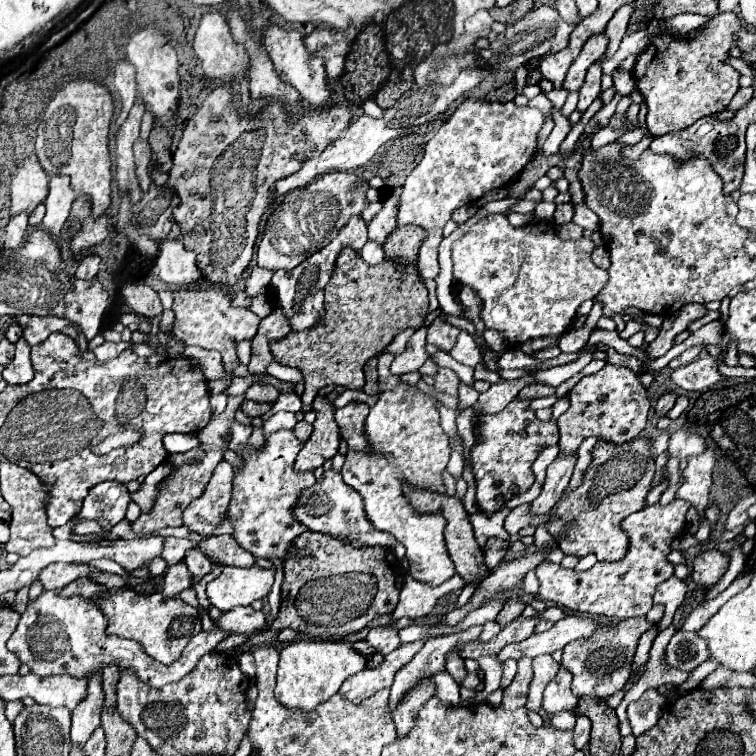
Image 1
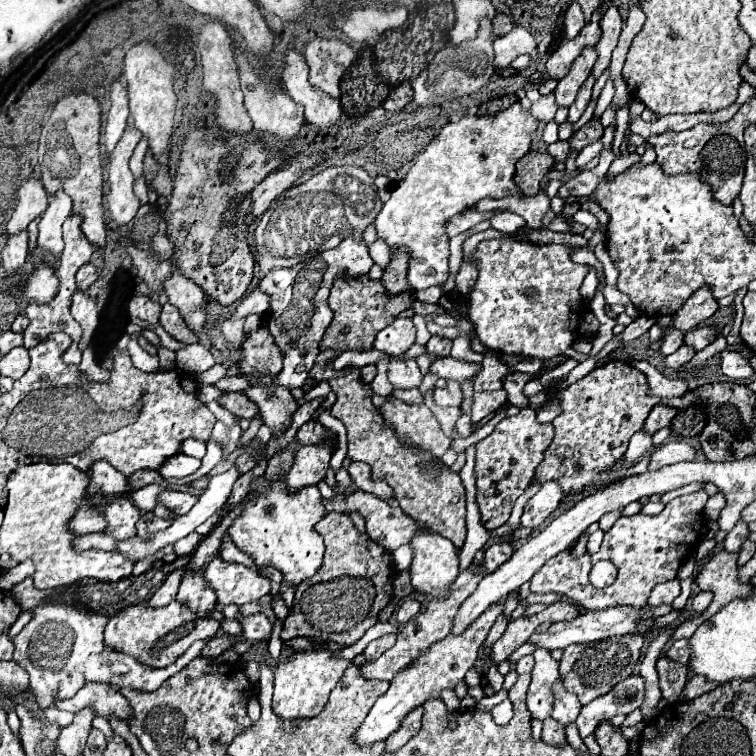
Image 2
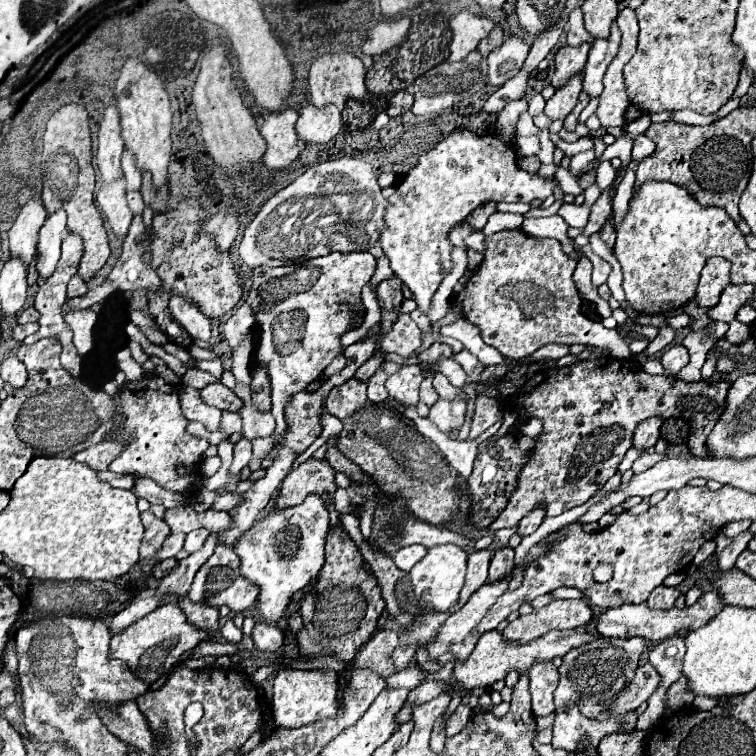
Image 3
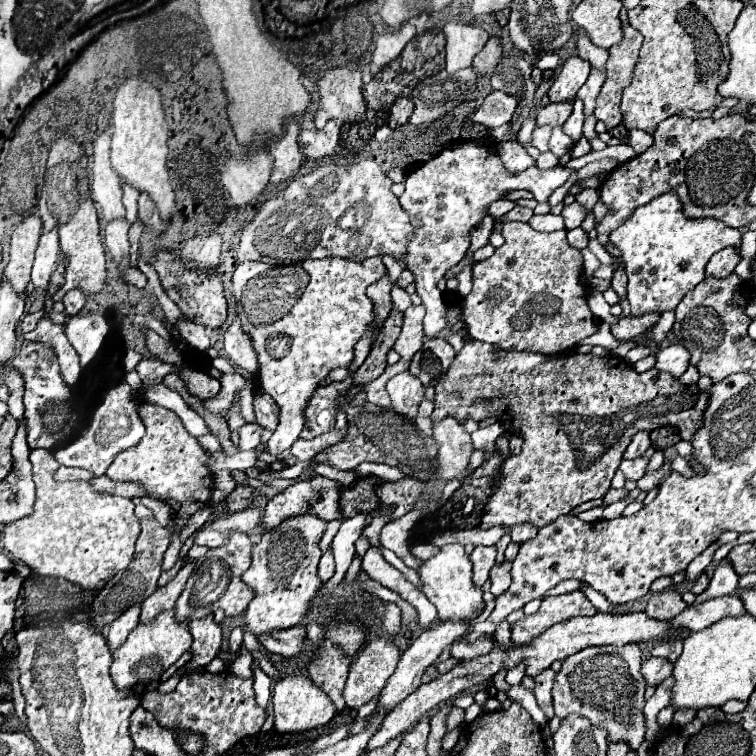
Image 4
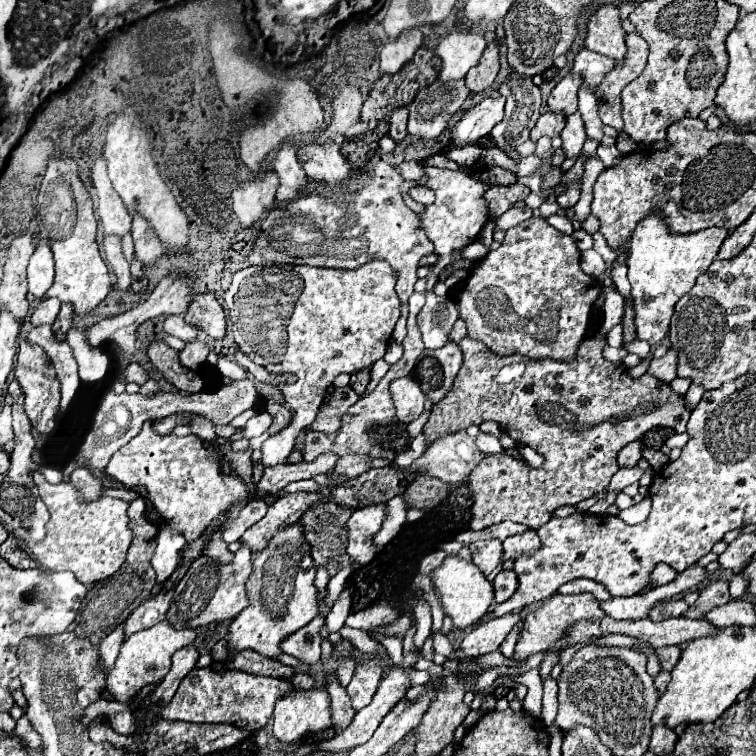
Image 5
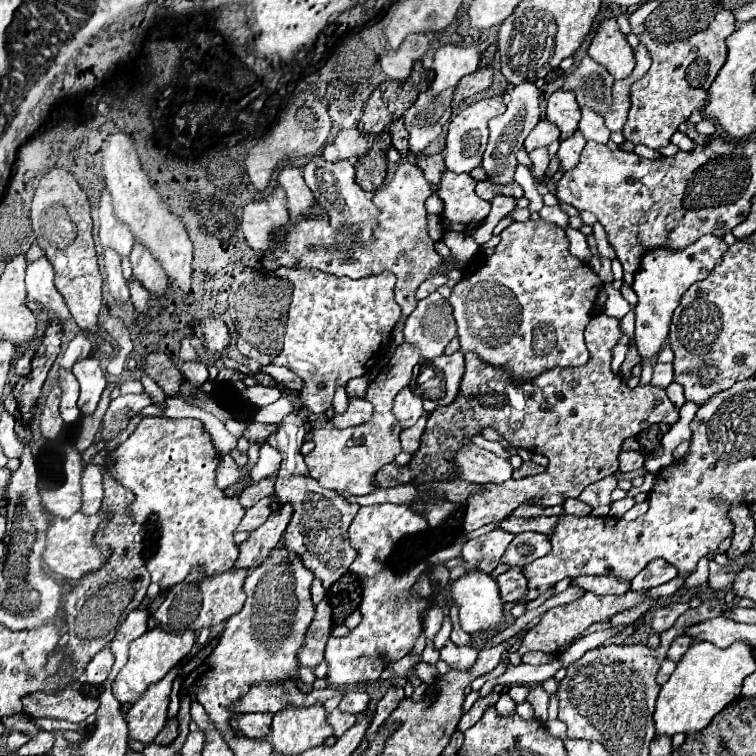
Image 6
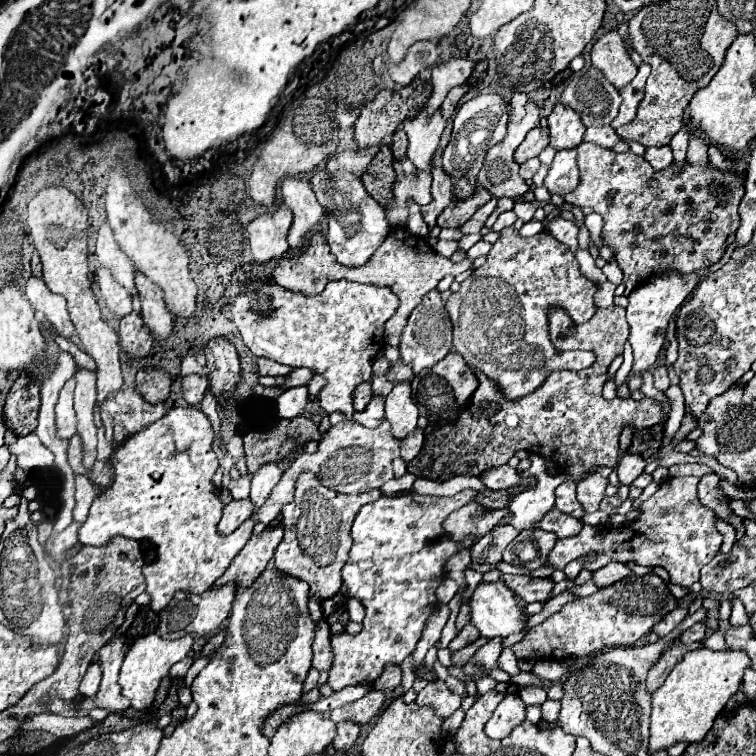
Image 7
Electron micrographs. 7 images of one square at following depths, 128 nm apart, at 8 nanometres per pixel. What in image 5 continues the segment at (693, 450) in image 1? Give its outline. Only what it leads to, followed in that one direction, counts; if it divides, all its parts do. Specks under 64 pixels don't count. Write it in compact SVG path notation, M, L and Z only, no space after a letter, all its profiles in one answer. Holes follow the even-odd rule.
M634 466L634 468L620 468L620 470L612 476L612 480L610 480L608 488L606 488L604 492L598 492L598 494L596 494L598 502L604 502L604 500L608 498L608 494L610 494L610 492L620 492L624 486L638 482L642 474L644 474L644 470L638 468L638 466Z

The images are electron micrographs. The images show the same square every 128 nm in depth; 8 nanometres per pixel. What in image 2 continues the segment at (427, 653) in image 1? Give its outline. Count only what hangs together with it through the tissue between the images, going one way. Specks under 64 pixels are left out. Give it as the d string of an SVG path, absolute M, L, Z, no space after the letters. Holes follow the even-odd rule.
M492 604L484 614L480 614L474 620L474 624L470 624L466 628L466 632L462 632L458 636L452 634L446 640L440 640L438 644L434 644L428 650L426 656L422 656L416 664L412 664L412 668L398 672L394 676L394 680L390 682L390 688L376 700L376 704L368 712L364 726L360 726L356 730L356 736L352 736L356 740L356 744L364 746L364 744L374 744L374 742L386 740L392 732L396 732L396 728L400 728L400 724L402 724L404 716L408 716L408 712L416 710L430 698L440 698L442 690L454 690L456 684L464 680L464 674L474 666L478 648L482 646L484 638L488 636L490 628L496 622L496 618L500 616L500 612L504 612L504 604Z

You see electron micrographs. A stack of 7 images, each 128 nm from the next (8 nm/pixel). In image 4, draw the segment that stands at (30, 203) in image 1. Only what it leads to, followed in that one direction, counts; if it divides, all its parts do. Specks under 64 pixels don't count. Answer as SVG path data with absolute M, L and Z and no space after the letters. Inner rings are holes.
M28 216L14 230L10 240L10 260L8 266L4 268L4 280L8 280L12 290L20 296L26 294L26 286L30 282L30 268L40 234L42 234L42 220L38 216Z

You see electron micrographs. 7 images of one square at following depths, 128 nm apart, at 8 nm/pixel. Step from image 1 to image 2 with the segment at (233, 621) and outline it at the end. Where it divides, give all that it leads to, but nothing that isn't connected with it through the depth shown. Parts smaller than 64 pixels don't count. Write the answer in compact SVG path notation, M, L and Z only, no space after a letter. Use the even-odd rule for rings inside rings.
M254 614L248 618L240 618L246 640L266 640L272 634L272 622L264 614Z

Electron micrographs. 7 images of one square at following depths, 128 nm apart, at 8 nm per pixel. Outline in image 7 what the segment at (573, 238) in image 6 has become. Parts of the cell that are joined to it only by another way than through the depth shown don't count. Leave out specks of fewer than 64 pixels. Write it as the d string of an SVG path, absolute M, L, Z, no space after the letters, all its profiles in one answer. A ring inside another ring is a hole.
M578 250L576 260L578 260L578 264L580 264L582 274L584 274L588 280L592 280L594 284L602 284L602 282L606 282L606 276L602 274L602 270L596 266L594 258L592 258L586 250Z

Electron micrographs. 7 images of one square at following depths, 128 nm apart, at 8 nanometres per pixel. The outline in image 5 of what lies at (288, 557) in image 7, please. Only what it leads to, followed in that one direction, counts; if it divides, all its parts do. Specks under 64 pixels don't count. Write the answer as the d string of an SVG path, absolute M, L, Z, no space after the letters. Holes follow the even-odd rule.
M272 400L266 402L266 410L272 412L272 416L274 416L274 422L272 422L270 430L268 430L270 434L276 434L276 432L284 430L284 428L290 424L290 420L292 420L292 412L290 412L288 408L284 408L284 406L272 402ZM324 500L308 508L308 512L304 512L304 516L298 520L298 524L304 526L304 538L310 544L310 556L314 560L314 566L326 568L330 576L336 576L346 566L354 566L354 560L346 552L346 522L350 514L352 508L338 508L336 504L332 504L332 500Z

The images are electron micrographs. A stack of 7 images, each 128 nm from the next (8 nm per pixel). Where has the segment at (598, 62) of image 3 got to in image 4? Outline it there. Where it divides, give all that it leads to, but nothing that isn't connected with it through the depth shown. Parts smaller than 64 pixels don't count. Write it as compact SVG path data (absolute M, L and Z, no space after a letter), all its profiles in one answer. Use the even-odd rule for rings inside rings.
M592 70L586 84L578 90L578 98L584 102L584 114L590 116L594 112L594 106L596 106L596 96L604 84L604 78L606 78L606 72L604 70Z

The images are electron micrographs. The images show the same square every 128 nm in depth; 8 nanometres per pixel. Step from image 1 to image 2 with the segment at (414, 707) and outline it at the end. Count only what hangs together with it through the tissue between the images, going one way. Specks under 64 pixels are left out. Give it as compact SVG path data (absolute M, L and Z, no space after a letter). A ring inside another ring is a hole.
M422 708L412 710L412 712L404 718L404 724L402 724L392 736L388 736L384 752L396 752L396 750L400 750L400 748L420 730L420 718L422 718Z

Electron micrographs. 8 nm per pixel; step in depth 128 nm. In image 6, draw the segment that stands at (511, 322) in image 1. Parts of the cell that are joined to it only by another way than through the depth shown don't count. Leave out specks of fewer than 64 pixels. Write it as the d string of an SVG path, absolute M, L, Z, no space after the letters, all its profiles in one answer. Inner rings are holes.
M514 222L502 230L500 238L494 254L474 274L460 280L448 298L458 324L460 352L476 352L482 362L504 368L514 382L534 380L556 366L582 366L588 362L590 354L582 334L602 288L598 274L570 254L566 232L550 222Z

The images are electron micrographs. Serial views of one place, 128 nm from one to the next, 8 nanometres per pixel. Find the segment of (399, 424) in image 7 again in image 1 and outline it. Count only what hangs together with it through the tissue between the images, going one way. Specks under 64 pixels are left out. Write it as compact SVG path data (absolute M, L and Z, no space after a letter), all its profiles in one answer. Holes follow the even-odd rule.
M422 324L410 338L408 342L408 348L398 354L390 366L390 372L394 376L402 376L402 374L408 374L408 372L416 372L426 360L428 360L428 354L424 350L424 344L426 344L426 326Z

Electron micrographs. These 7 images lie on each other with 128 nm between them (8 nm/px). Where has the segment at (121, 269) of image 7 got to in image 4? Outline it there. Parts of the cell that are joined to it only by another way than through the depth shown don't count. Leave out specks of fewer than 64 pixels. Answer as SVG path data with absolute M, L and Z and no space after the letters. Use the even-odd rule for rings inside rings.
M106 130L94 142L92 200L100 204L106 222L126 216L126 210L122 204L122 186L110 166L110 130Z

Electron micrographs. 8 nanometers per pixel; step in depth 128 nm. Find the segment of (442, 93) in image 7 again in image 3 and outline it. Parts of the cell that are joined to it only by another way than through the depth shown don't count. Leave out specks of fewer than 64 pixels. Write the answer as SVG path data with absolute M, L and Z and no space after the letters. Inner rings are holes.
M460 12L456 14L450 22L452 30L452 42L450 42L450 58L448 62L460 62L464 60L482 38L490 34L494 28L494 22L470 12Z

